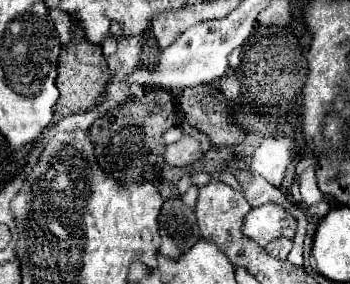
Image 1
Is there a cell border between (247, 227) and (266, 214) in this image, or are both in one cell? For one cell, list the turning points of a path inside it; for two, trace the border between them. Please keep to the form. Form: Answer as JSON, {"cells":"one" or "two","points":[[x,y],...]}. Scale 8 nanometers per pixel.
{"cells":"one","points":[[259,224]]}

